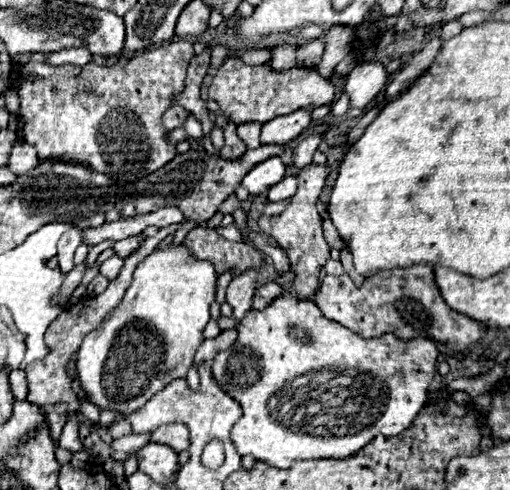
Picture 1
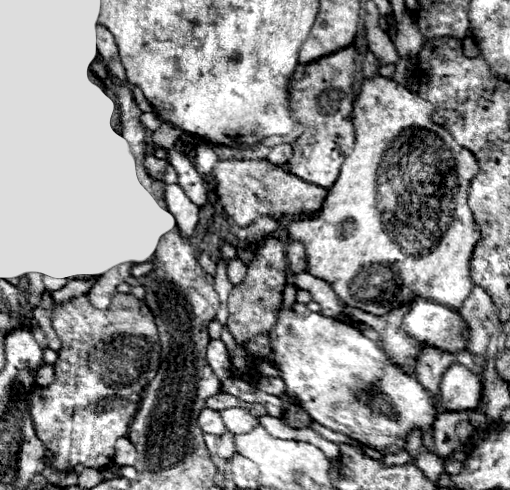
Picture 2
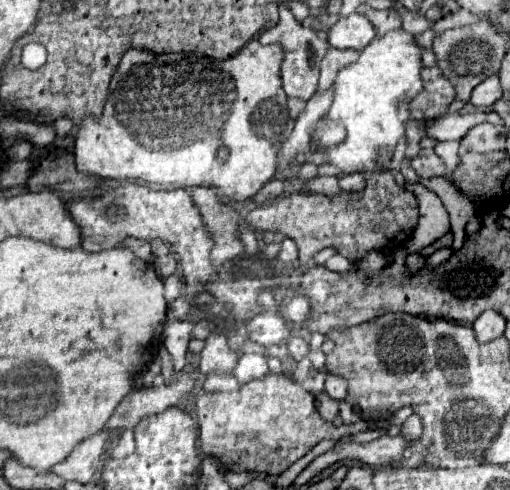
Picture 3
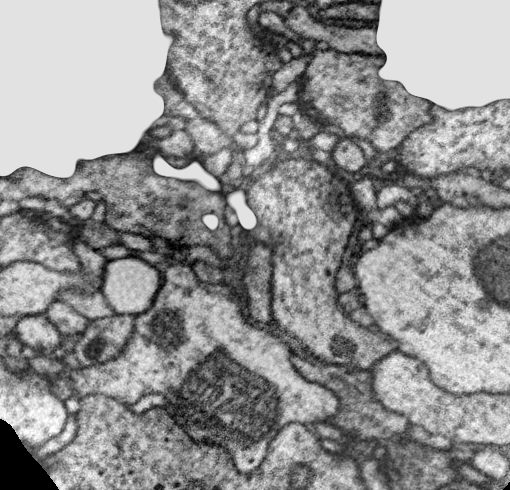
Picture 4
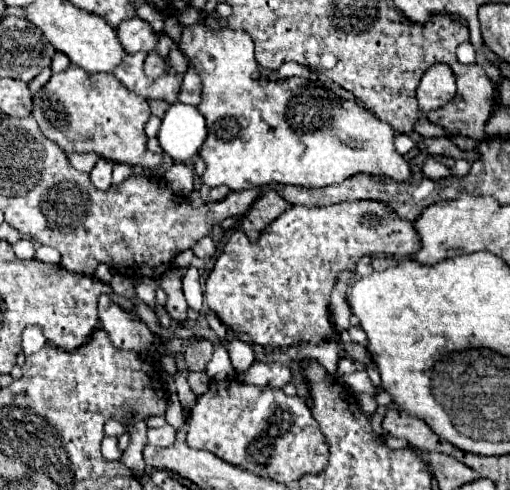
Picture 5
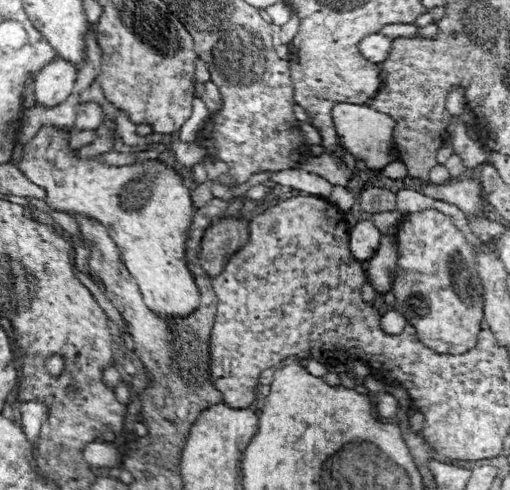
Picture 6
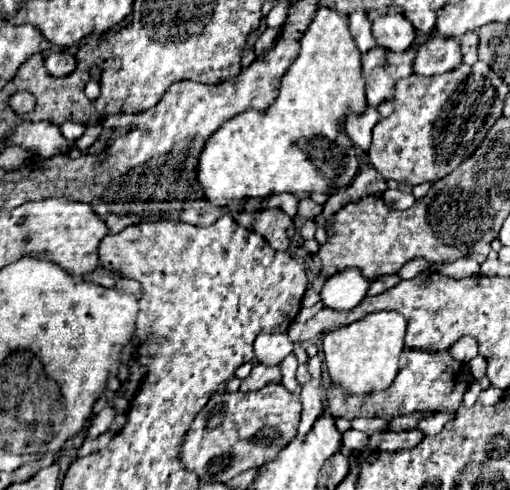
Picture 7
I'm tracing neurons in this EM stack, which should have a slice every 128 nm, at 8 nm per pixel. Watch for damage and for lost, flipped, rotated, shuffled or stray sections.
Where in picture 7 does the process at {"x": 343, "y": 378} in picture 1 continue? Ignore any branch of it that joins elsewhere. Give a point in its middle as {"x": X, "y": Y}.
{"x": 295, "y": 149}

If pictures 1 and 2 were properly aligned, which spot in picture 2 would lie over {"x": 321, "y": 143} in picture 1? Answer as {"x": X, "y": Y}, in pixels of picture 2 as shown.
{"x": 152, "y": 145}

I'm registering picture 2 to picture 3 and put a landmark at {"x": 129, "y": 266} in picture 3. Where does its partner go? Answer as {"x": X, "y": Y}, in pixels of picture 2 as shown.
{"x": 262, "y": 115}

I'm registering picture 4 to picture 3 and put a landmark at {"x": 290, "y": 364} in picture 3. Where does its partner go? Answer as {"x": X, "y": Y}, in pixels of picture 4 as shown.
{"x": 301, "y": 125}

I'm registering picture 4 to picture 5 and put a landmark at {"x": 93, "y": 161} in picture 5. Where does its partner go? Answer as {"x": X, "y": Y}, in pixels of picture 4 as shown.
{"x": 72, "y": 208}

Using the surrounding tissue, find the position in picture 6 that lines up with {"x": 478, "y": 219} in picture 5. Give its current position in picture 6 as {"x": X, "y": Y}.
{"x": 206, "y": 473}

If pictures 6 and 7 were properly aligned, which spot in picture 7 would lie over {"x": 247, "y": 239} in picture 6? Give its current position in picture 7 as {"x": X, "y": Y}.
{"x": 266, "y": 245}

